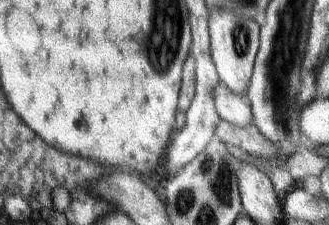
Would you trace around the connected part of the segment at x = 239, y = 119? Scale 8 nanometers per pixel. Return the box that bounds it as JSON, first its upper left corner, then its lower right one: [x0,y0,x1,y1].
[214,83,252,127]

